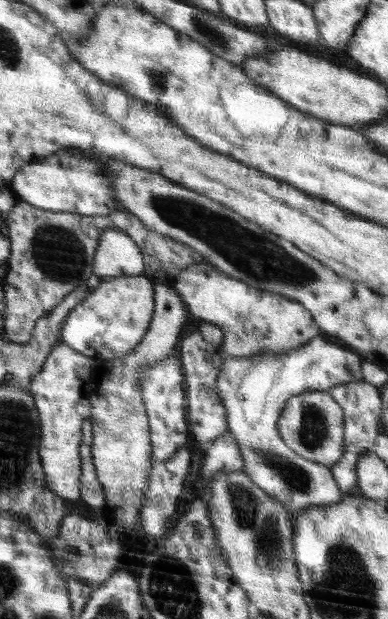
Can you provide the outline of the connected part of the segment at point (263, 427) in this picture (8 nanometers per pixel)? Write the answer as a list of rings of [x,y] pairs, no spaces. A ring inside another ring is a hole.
[[[318,337],[284,354],[262,354],[250,358],[225,357],[226,368],[222,368],[222,403],[228,413],[228,430],[234,435],[245,457],[245,467],[241,470],[252,477],[254,484],[296,514],[302,514],[309,507],[336,504],[348,496],[365,498],[358,486],[345,492],[329,466],[298,456],[281,439],[277,429],[281,412],[294,396],[309,391],[329,392],[342,384],[363,381],[362,360],[358,358],[358,353],[352,354],[344,350],[344,346],[334,346],[334,342],[328,344]]]

